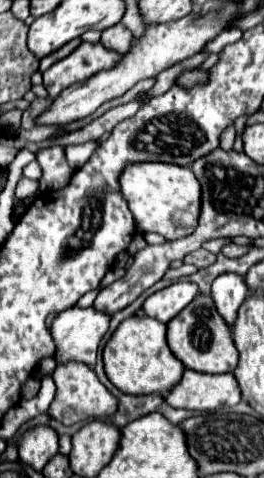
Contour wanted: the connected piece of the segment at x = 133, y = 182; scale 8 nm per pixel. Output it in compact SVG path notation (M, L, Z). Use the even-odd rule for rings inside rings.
M154 161L126 165L120 177L120 193L126 197L134 223L142 233L154 231L166 237L166 241L174 241L190 235L198 225L200 183L188 167Z

